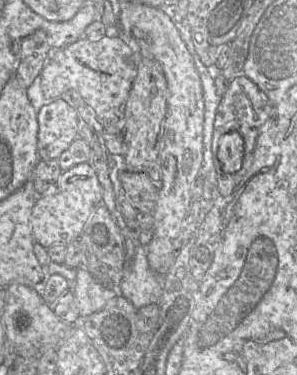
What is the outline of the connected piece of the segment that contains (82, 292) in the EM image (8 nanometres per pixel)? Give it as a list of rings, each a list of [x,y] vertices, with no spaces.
[[[83,266],[77,268],[75,282],[71,284],[79,314],[87,317],[108,304],[119,295],[118,289],[111,289],[97,281]]]

